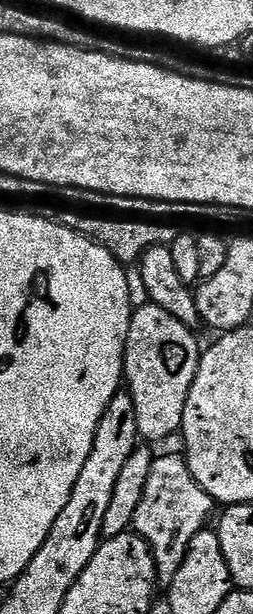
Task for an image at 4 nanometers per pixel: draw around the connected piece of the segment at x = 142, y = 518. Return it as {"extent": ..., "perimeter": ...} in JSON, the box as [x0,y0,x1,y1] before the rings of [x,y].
{"extent":[132,452,216,543],"perimeter":[[[181,452],[155,456],[152,471],[148,475],[148,484],[144,486],[144,495],[140,498],[140,507],[132,526],[133,532],[151,543],[157,541],[191,541],[202,529],[207,528],[210,512],[216,509],[216,502],[196,483]]]}

